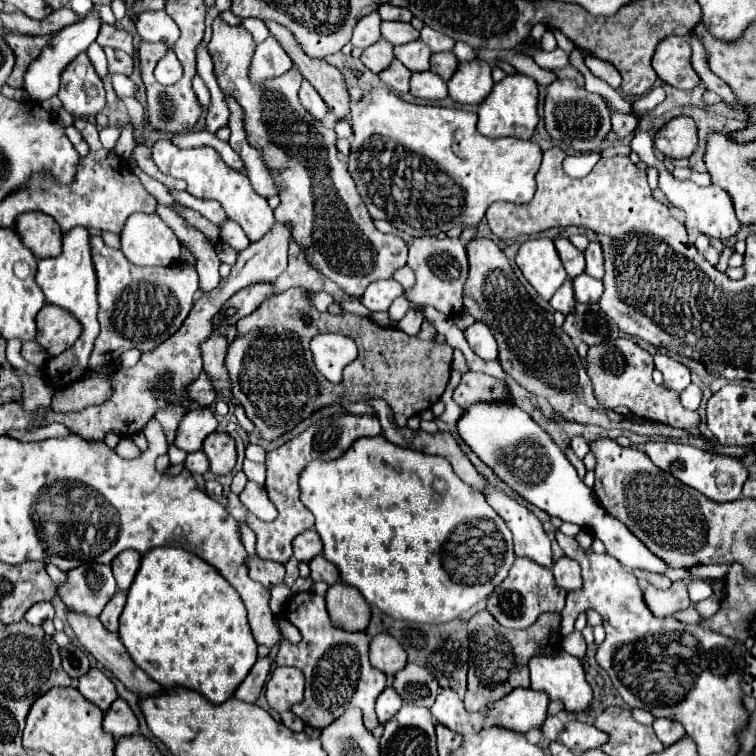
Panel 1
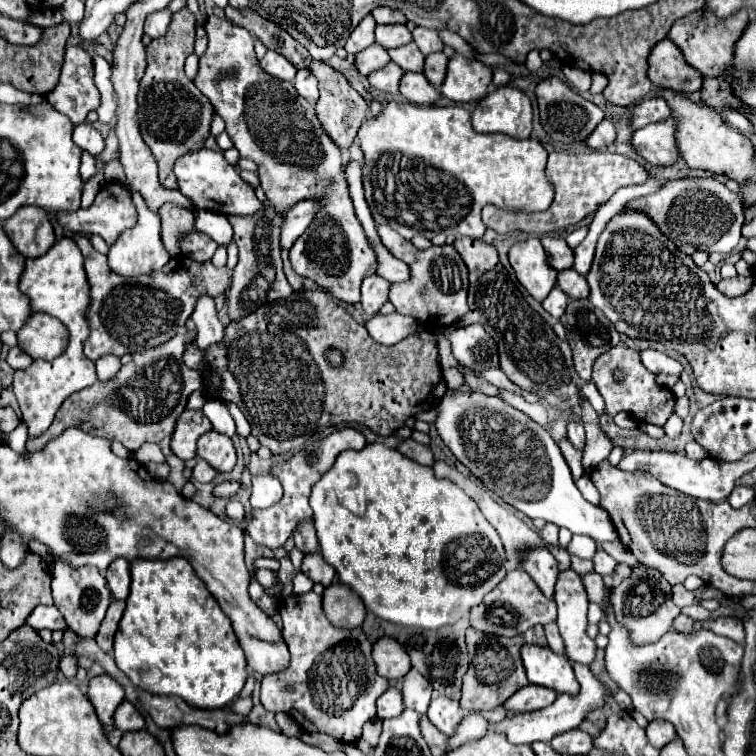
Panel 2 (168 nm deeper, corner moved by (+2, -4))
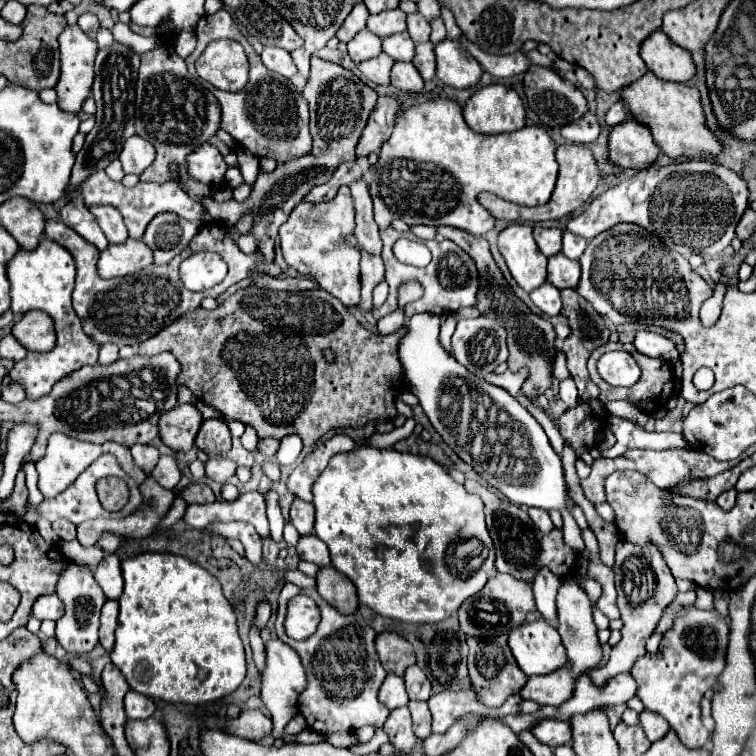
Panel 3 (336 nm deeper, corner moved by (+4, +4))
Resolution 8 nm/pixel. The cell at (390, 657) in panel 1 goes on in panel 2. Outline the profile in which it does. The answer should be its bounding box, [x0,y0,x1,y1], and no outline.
[372,637,410,679]

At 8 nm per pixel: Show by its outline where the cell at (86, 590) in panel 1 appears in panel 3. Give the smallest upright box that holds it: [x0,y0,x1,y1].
[56,561,106,655]

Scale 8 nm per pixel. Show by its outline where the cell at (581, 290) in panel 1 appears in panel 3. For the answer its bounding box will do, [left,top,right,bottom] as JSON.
[548,253,580,289]

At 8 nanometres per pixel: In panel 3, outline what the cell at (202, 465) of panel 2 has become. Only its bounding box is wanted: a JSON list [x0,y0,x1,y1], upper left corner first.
[204,457,236,483]

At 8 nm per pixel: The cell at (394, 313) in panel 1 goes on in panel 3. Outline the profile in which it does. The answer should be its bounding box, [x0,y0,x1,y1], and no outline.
[373,281,389,308]

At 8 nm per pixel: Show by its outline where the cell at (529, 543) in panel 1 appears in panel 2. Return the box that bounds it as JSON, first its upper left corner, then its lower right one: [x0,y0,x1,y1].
[522,549,558,599]

